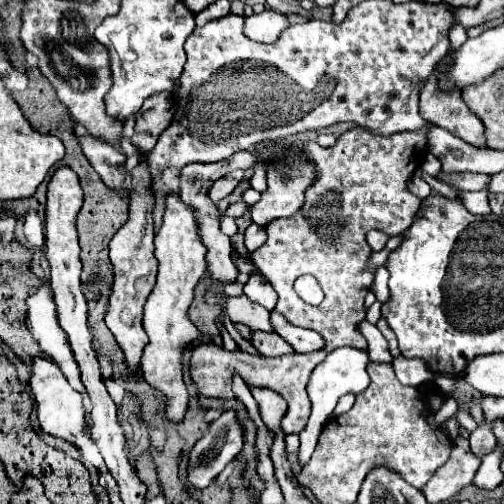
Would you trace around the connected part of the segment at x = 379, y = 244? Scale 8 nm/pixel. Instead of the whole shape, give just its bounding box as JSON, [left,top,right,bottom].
[367,232,387,252]

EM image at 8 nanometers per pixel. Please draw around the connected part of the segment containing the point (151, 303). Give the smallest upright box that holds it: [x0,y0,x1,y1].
[143,196,205,422]

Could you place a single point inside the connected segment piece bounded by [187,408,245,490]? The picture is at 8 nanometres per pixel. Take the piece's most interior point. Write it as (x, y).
(223, 442)

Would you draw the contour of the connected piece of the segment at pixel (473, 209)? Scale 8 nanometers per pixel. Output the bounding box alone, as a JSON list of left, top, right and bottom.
[459,192,491,214]

